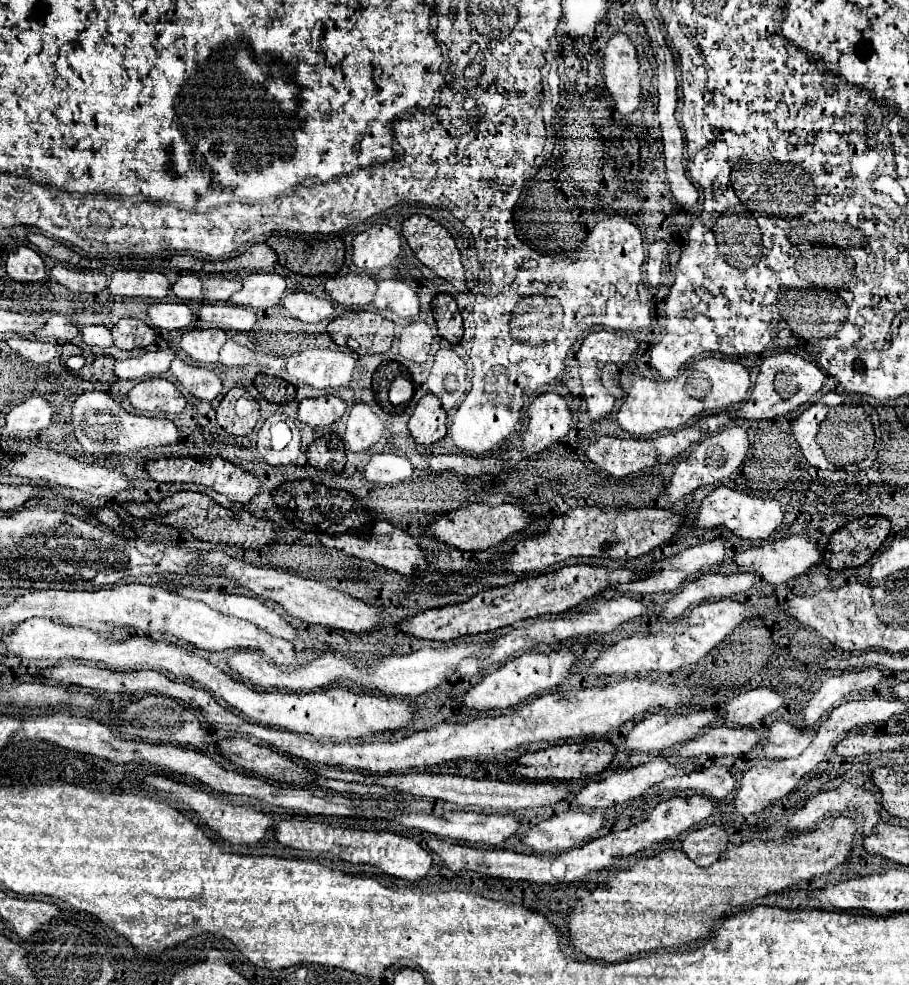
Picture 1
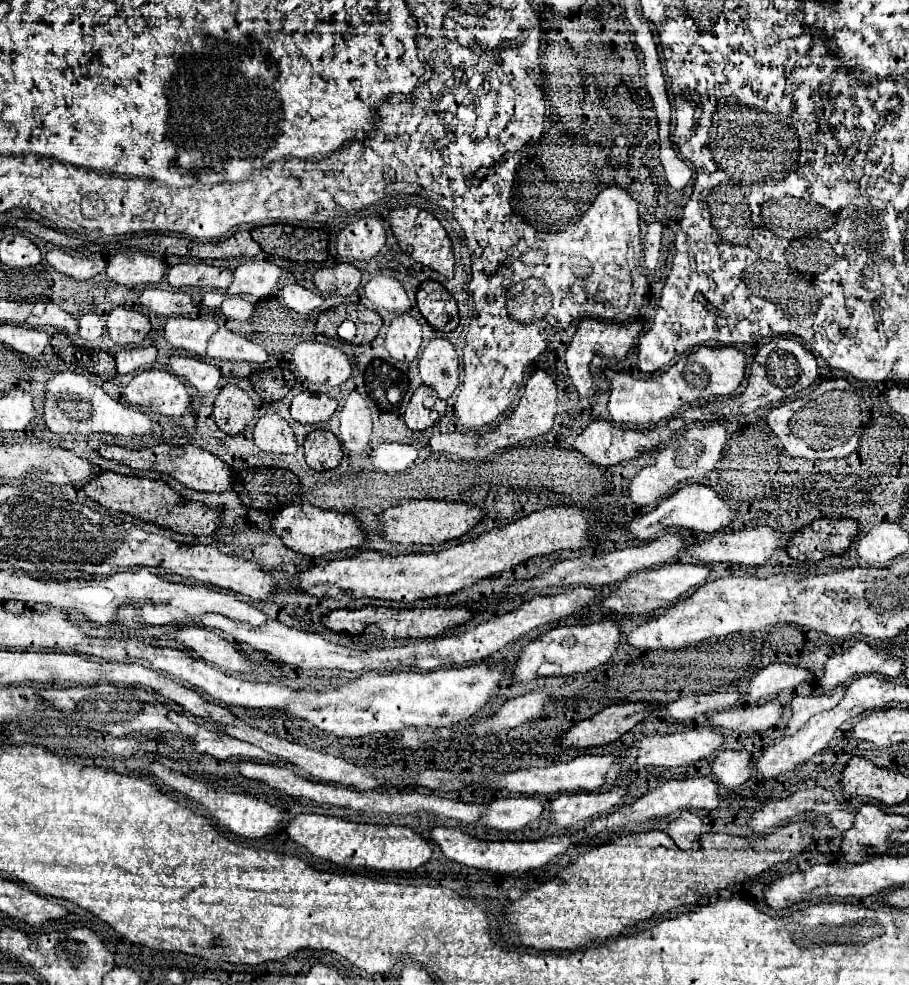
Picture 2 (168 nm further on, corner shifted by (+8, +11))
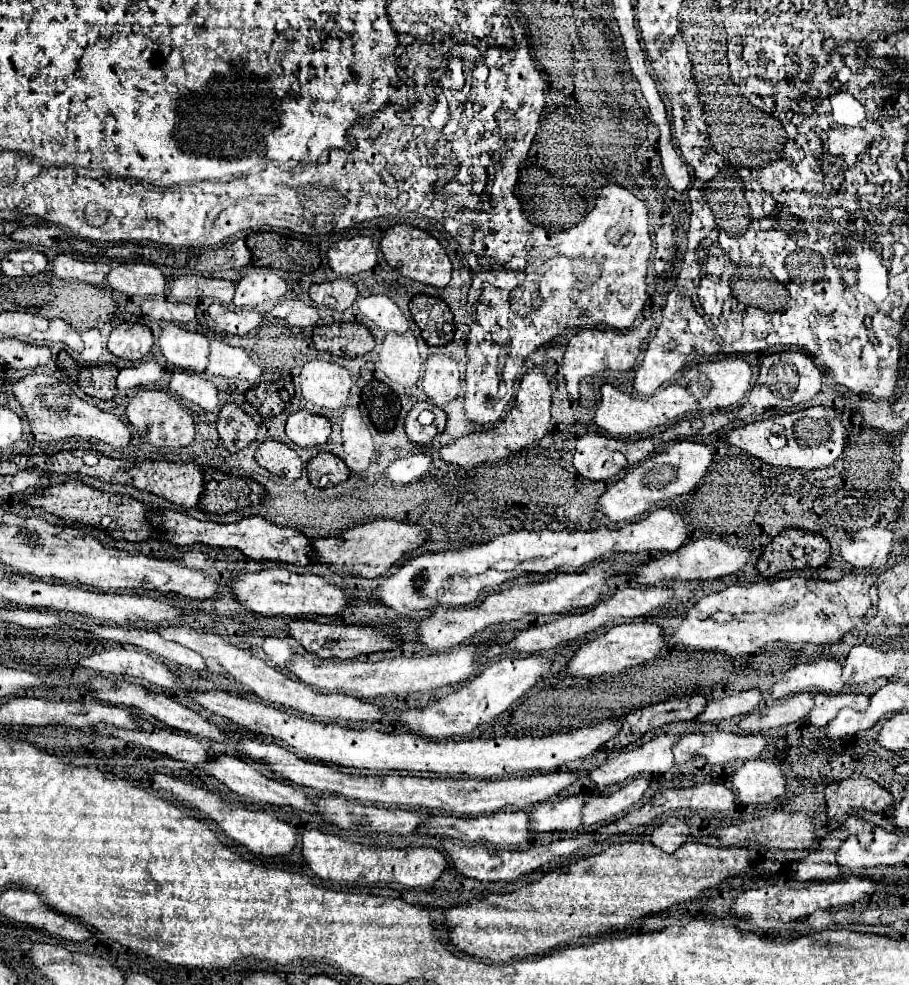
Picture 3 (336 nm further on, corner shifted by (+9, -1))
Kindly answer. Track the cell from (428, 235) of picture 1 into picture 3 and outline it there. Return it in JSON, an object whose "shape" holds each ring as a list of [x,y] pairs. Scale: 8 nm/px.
{"shape":[[[394,225],[382,235],[380,251],[384,253],[388,265],[408,279],[414,279],[414,281],[420,281],[424,285],[432,285],[438,289],[446,287],[450,281],[452,263],[450,263],[446,251],[442,249],[442,245],[426,231],[420,231],[410,225]]]}

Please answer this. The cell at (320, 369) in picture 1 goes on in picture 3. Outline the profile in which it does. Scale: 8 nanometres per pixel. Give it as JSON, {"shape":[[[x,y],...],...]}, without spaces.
{"shape":[[[310,361],[300,375],[302,395],[316,407],[338,411],[346,405],[348,391],[352,387],[350,371],[338,363]]]}

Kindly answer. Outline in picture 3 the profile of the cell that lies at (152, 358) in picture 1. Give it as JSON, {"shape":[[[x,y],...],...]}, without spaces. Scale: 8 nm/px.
{"shape":[[[142,361],[136,367],[120,369],[118,389],[134,389],[134,387],[150,387],[162,377],[162,367],[156,361]]]}

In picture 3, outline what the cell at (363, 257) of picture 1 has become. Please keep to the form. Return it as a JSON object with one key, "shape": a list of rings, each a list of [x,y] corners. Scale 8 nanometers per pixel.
{"shape":[[[368,237],[342,239],[330,245],[328,265],[338,275],[358,275],[376,265],[376,249]]]}

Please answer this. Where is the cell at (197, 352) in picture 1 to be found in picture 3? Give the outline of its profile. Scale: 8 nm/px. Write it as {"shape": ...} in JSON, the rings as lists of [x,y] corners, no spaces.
{"shape":[[[168,325],[160,339],[158,347],[166,361],[178,371],[204,371],[208,361],[210,343],[204,335],[186,331],[178,325]]]}

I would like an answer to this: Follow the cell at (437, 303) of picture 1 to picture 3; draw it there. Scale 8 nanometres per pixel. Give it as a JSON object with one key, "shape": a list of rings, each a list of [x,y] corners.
{"shape":[[[416,295],[410,301],[410,313],[428,345],[446,345],[452,341],[452,333],[444,333],[442,329],[444,323],[452,323],[452,313],[442,299]]]}

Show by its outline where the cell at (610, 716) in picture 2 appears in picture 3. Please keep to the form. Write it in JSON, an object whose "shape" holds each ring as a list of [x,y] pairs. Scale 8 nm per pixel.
{"shape":[[[690,695],[688,699],[674,697],[664,703],[646,705],[624,717],[620,733],[606,743],[606,749],[622,749],[622,747],[638,741],[644,733],[648,733],[656,727],[662,727],[666,723],[692,721],[704,711],[704,707],[706,707],[706,699],[702,695]]]}

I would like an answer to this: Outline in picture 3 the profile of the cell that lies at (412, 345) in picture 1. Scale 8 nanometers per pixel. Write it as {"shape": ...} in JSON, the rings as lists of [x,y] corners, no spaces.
{"shape":[[[406,331],[402,335],[388,333],[380,347],[380,365],[388,379],[412,387],[420,379],[422,359],[418,353],[416,337]]]}

